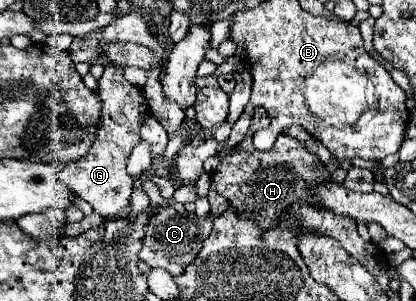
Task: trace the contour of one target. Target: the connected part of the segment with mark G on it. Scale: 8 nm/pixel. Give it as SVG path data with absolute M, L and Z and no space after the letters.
M117 65L105 67L99 79L97 95L103 107L101 107L101 121L97 127L95 141L83 159L63 167L63 171L59 173L59 179L63 187L69 187L69 191L85 199L97 213L101 213L103 217L113 217L117 211L129 205L129 199L133 193L133 177L127 175L125 165L131 151L141 141L139 127L141 127L141 119L149 115L149 105L143 89L129 83L123 77L123 69Z

